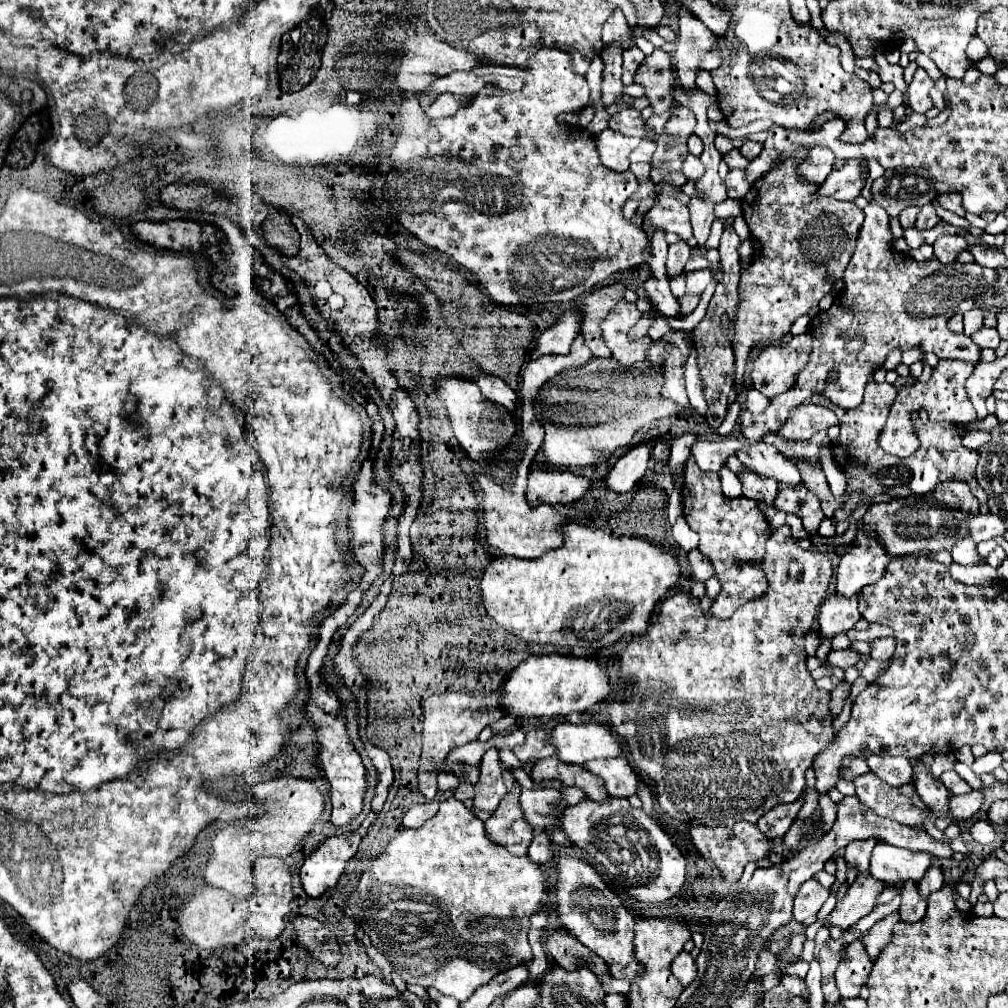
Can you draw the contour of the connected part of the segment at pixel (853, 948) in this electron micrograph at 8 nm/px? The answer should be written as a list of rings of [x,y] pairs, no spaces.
[[[855,940],[847,946],[847,958],[839,962],[839,970],[835,972],[837,988],[841,998],[857,998],[861,986],[867,984],[873,968],[873,960],[867,956],[861,940]]]

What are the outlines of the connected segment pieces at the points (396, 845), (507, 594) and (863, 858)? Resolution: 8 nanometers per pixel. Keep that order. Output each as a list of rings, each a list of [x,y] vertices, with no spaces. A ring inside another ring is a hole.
[[[447,798],[445,802],[441,802],[441,808],[439,812],[425,822],[423,828],[419,830],[403,830],[399,832],[399,836],[395,836],[395,840],[391,840],[391,844],[388,844],[385,852],[380,854],[375,859],[375,868],[367,868],[360,877],[360,884],[358,888],[367,888],[367,890],[381,890],[381,886],[397,886],[399,890],[403,890],[403,898],[399,898],[399,902],[395,902],[395,906],[391,906],[391,922],[389,918],[369,918],[369,916],[361,916],[361,918],[367,918],[367,920],[379,920],[381,926],[387,926],[389,930],[385,934],[373,934],[375,940],[373,944],[385,954],[385,958],[393,964],[393,968],[403,976],[403,980],[407,984],[421,984],[425,988],[433,986],[437,988],[441,994],[445,996],[451,996],[455,998],[457,1002],[463,1002],[465,998],[469,998],[477,988],[481,988],[483,984],[487,984],[491,978],[495,978],[499,972],[507,970],[507,968],[513,968],[513,966],[519,966],[519,964],[529,964],[533,960],[533,952],[531,952],[531,946],[529,946],[529,940],[527,940],[527,932],[529,932],[529,926],[531,926],[531,916],[535,912],[541,910],[543,906],[543,892],[545,892],[545,874],[541,870],[541,864],[533,862],[529,856],[513,856],[505,846],[501,844],[495,844],[487,838],[485,834],[485,824],[469,810],[465,808],[463,802],[455,800],[455,798]]]
[[[571,522],[571,524],[565,526],[565,542],[563,542],[563,546],[559,546],[555,550],[549,550],[547,554],[543,554],[543,556],[535,558],[535,560],[519,560],[519,558],[511,558],[511,556],[495,558],[493,564],[485,570],[485,578],[479,580],[479,586],[481,586],[481,592],[483,592],[483,606],[485,606],[487,614],[491,618],[495,618],[507,632],[515,634],[517,638],[521,638],[525,642],[535,642],[535,644],[583,646],[587,650],[599,652],[601,648],[605,648],[609,644],[615,644],[623,636],[639,636],[639,634],[643,634],[647,630],[647,626],[651,624],[651,614],[653,614],[657,602],[667,596],[667,592],[679,582],[679,578],[681,578],[681,568],[677,564],[677,554],[655,546],[645,536],[615,536],[615,534],[603,530],[603,528],[595,528],[595,526]]]
[[[867,838],[867,840],[853,840],[847,846],[847,862],[851,862],[861,874],[867,874],[867,862],[871,856],[873,846],[877,844],[877,838]]]

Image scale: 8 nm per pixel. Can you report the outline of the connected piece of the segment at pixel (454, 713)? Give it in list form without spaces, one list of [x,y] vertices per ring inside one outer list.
[[[499,689],[491,696],[469,696],[463,692],[446,691],[440,695],[432,695],[423,704],[423,762],[425,764],[439,764],[445,760],[445,756],[467,742],[473,742],[479,738],[481,730],[487,724],[497,722],[505,716],[503,708],[497,702]]]

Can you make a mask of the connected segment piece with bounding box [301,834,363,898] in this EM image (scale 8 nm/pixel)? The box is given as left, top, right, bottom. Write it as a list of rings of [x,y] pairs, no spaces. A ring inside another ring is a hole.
[[[351,834],[347,838],[329,838],[321,848],[305,858],[301,868],[301,882],[307,896],[321,898],[327,890],[337,886],[345,864],[357,852],[361,838],[361,834]]]

